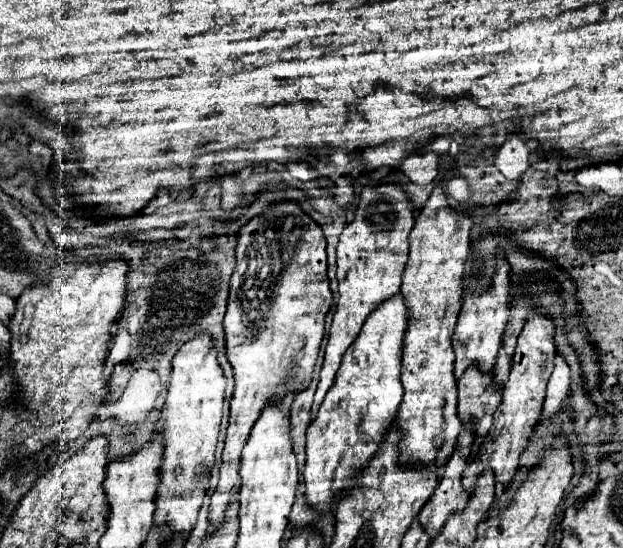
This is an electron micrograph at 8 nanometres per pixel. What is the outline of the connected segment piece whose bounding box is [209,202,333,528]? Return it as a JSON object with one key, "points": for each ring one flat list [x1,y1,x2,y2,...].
{"points":[[297,202,273,204,263,216,249,220,239,230,237,266,231,276,229,306,223,320,227,360,233,368,235,388,219,486,209,504,211,528,221,526,225,510,233,502,235,488,239,486,241,450,257,416,267,404,309,388,331,300,323,232]]}

